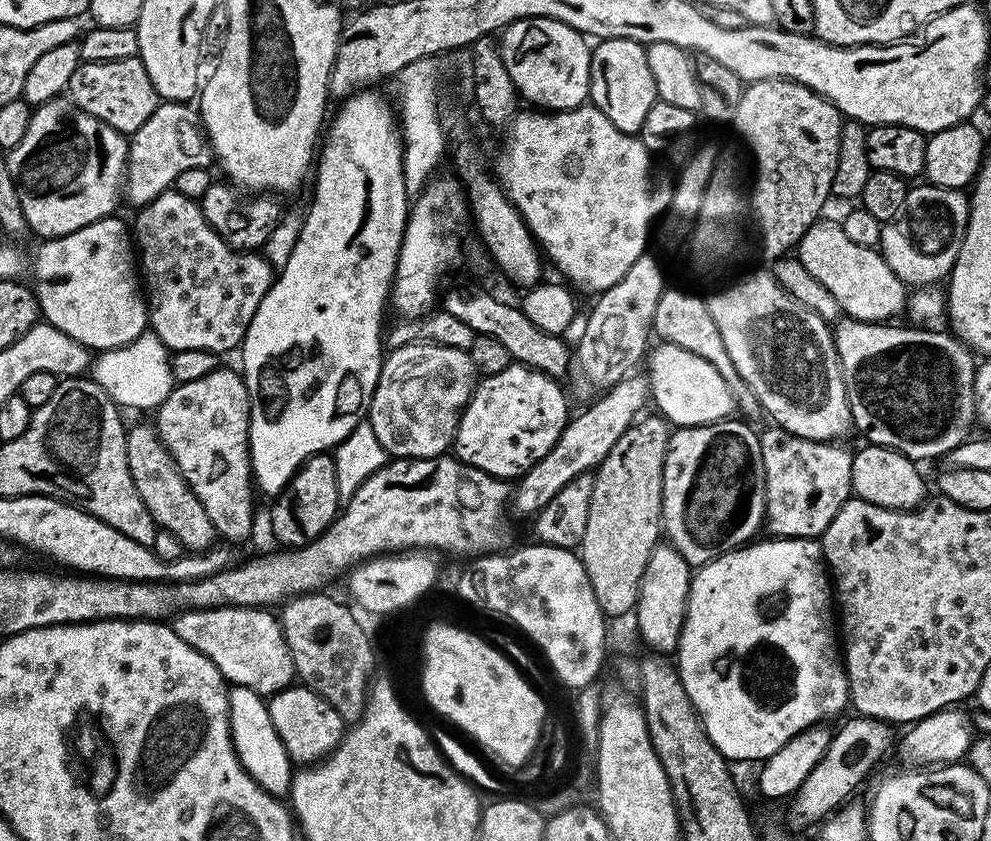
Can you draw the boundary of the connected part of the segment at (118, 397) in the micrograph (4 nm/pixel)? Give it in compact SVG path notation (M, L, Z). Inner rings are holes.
M151 330L143 332L138 338L134 338L134 342L126 346L99 353L91 365L90 376L113 403L124 410L126 408L159 409L174 387L168 347Z

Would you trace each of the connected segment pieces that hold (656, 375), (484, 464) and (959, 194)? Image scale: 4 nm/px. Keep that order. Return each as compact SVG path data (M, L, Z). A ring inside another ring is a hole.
M667 342L657 343L657 348L653 347L646 356L646 379L650 389L650 400L657 404L659 415L668 421L669 425L676 428L693 428L703 424L717 424L720 420L729 419L734 412L734 401L722 374L706 362L706 358L698 358L698 354L690 354L690 350L682 350L682 346L674 346Z
M515 362L501 373L483 377L460 414L454 441L456 459L507 481L530 471L550 454L570 419L569 397L556 384L553 377Z
M921 182L917 188L916 185L909 187L902 210L898 210L895 218L881 227L878 251L890 266L890 270L894 270L896 277L906 286L932 286L951 273L967 225L968 196L961 189L943 188L937 184Z

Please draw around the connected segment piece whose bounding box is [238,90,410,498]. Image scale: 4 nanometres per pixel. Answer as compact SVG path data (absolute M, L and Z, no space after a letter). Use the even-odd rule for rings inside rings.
M361 90L352 93L343 101L344 104L336 112L336 117L331 120L326 128L326 135L322 140L322 147L318 152L318 159L314 164L314 180L316 176L316 189L312 192L312 205L303 213L301 233L294 243L293 253L289 256L286 266L278 272L273 279L270 290L262 298L254 318L244 335L244 343L239 349L238 356L244 359L244 385L248 391L248 449L252 459L252 478L257 489L260 488L268 495L275 498L280 491L287 486L290 478L304 465L309 456L316 456L320 452L328 452L335 449L361 421L368 415L368 407L374 394L374 386L378 386L378 374L382 363L382 351L380 352L380 323L384 320L384 304L389 303L392 291L392 280L396 277L396 263L402 246L404 231L408 225L410 211L410 195L408 196L408 184L404 181L406 167L404 164L404 142L401 137L401 129L398 127L398 116L392 108L376 93L376 90ZM363 108L373 108L376 117L372 124L356 124L360 120L360 111Z

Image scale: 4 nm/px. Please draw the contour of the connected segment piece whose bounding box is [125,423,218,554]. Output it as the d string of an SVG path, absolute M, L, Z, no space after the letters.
M151 423L131 426L127 429L125 442L126 461L134 487L142 502L146 502L146 510L150 510L157 529L174 534L174 538L178 538L178 542L182 542L189 553L207 552L217 543L216 527L210 522L210 514L206 514L206 506L202 506L184 475L176 469L176 463L161 442L155 427Z

